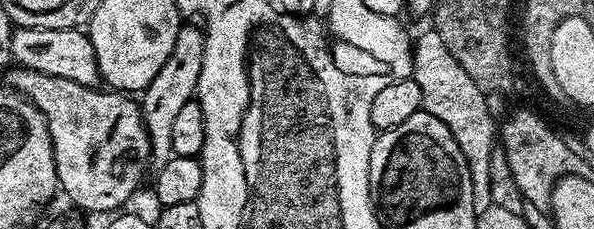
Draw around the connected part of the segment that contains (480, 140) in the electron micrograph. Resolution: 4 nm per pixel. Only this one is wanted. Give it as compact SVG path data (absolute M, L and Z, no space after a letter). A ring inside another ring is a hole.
M427 28L420 38L414 39L411 72L417 88L421 88L423 109L437 116L437 120L453 132L453 140L457 140L457 148L461 148L461 156L465 156L469 164L476 203L490 203L491 153L497 150L497 122L491 119L491 110L487 107L488 95L472 80L469 72L453 60L453 52L445 48L445 40L441 40L433 28Z

